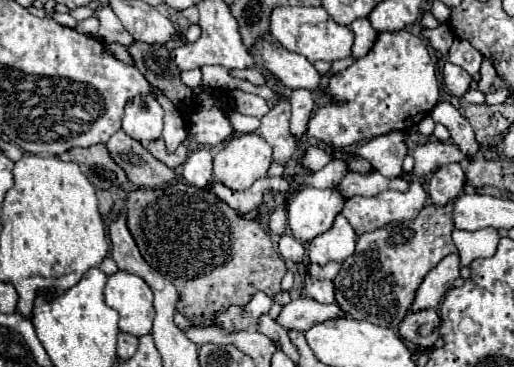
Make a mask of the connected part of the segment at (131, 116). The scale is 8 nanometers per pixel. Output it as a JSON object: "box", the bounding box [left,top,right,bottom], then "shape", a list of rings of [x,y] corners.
{"box":[122,95,164,145],"shape":[[[136,95],[126,103],[122,129],[142,145],[162,137],[164,109],[152,95]]]}

